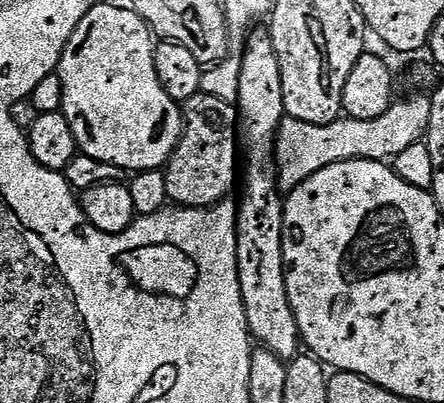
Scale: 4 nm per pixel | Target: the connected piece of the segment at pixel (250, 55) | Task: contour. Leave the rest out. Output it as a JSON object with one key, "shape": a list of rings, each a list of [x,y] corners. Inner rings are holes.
{"shape":[[[267,31],[255,32],[247,37],[246,47],[243,49],[245,52],[240,56],[240,77],[234,101],[239,116],[238,148],[241,153],[244,151],[244,185],[240,188],[240,209],[234,212],[236,269],[249,337],[259,347],[272,352],[277,359],[291,362],[301,351],[302,341],[284,282],[284,200],[278,187],[278,169],[274,159],[276,134],[280,131],[280,124],[286,119],[282,78],[271,35]]]}

